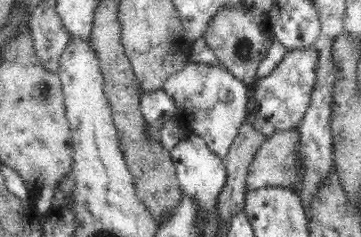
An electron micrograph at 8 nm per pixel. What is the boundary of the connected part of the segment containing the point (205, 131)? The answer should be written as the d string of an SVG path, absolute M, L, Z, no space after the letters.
M188 61L164 84L165 92L175 101L175 118L183 130L199 135L212 153L225 158L247 116L247 85L239 82L221 64L213 66Z

